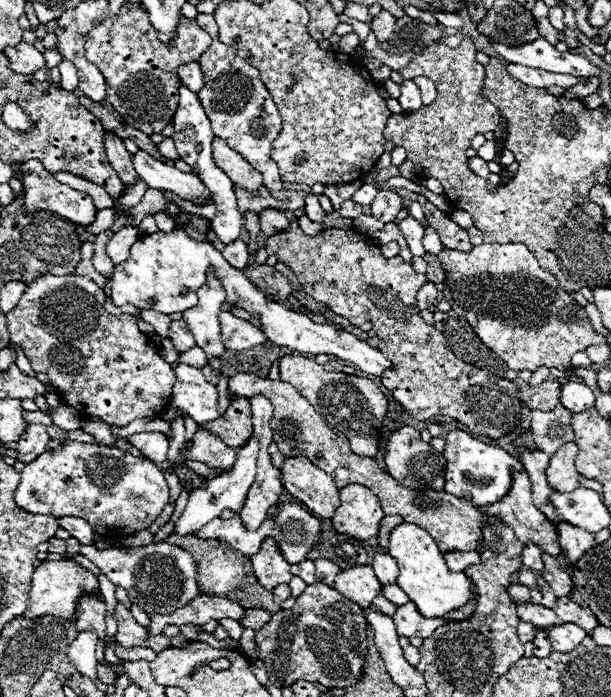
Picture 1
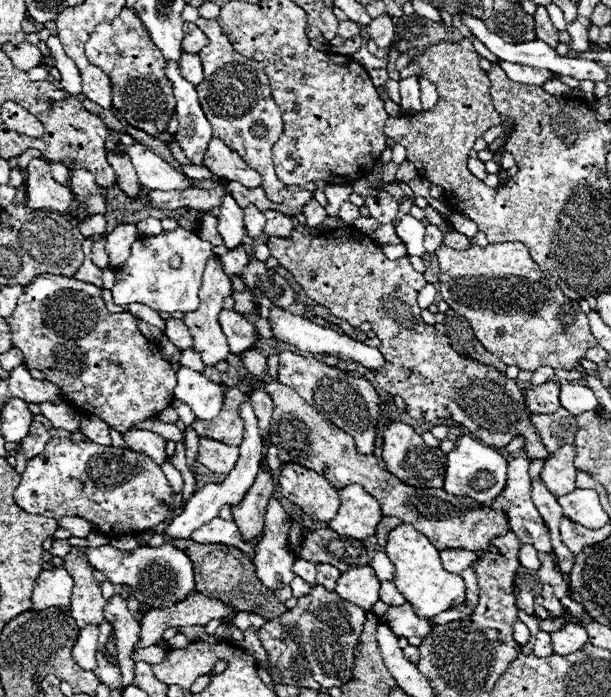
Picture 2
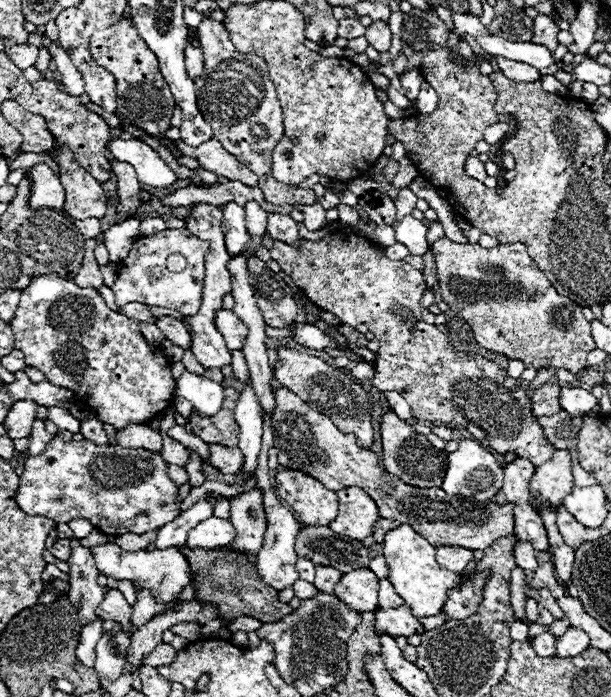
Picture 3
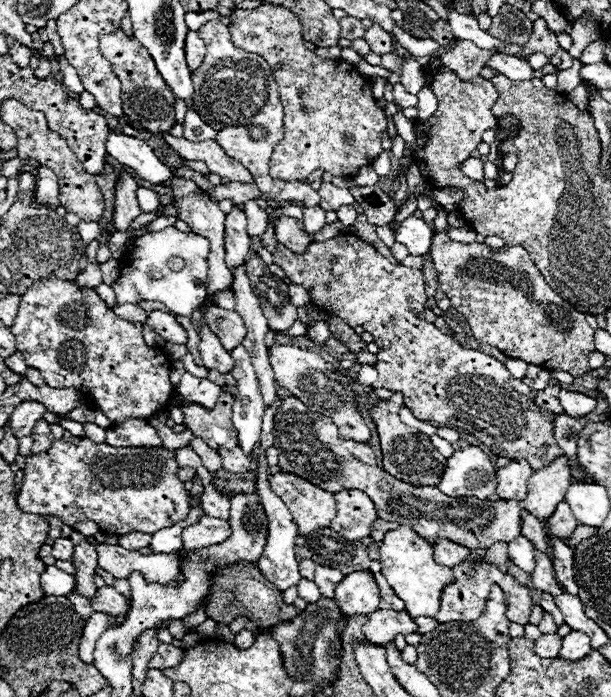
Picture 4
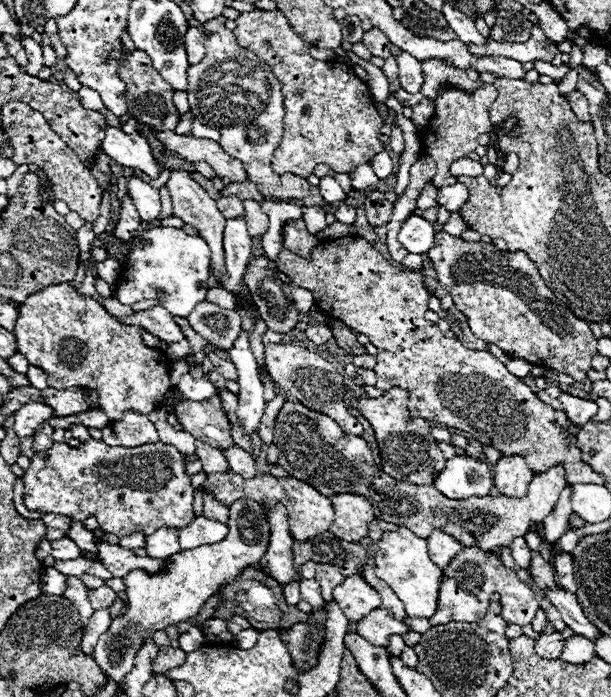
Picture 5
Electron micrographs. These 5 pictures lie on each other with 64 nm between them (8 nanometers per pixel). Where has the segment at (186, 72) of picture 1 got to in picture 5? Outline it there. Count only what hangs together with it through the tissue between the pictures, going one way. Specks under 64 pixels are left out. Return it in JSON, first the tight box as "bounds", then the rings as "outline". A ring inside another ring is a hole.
{"bounds":[186,26,206,66],"outline":[[[190,26],[188,32],[186,32],[186,54],[188,54],[188,64],[194,66],[198,64],[204,54],[206,54],[206,48],[204,48],[204,38],[202,38],[202,26]]]}

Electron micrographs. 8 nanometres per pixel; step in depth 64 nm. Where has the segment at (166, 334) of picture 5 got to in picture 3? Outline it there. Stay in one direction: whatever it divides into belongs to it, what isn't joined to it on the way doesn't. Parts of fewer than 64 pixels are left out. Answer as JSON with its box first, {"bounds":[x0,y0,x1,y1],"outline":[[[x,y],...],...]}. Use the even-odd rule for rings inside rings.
{"bounds":[156,316,190,348],"outline":[[[162,316],[162,318],[158,318],[158,322],[156,322],[156,326],[162,330],[162,334],[168,338],[168,340],[172,340],[172,344],[176,344],[176,346],[180,346],[180,348],[190,348],[190,332],[186,330],[186,326],[184,326],[184,322],[182,320],[176,320],[176,318],[172,318],[172,316]]]}

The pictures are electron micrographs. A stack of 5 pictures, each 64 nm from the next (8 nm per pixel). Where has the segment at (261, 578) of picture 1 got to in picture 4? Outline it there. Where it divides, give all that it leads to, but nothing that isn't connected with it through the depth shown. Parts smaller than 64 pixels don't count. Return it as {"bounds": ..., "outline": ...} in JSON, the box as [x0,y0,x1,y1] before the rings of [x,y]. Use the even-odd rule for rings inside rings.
{"bounds":[256,398,300,590],"outline":[[[280,398],[276,400],[276,404],[272,404],[266,412],[264,412],[264,422],[262,422],[262,436],[260,436],[260,454],[256,460],[258,466],[258,474],[256,474],[256,488],[258,488],[258,496],[262,500],[262,506],[266,510],[266,518],[268,518],[268,536],[266,536],[266,546],[264,552],[258,560],[258,570],[266,576],[266,580],[270,580],[278,590],[286,590],[290,586],[296,586],[300,580],[300,572],[298,572],[298,560],[294,554],[294,540],[298,534],[298,526],[288,510],[288,506],[272,492],[270,482],[268,482],[268,464],[266,464],[266,450],[272,446],[272,422],[274,422],[274,414],[278,410]]]}

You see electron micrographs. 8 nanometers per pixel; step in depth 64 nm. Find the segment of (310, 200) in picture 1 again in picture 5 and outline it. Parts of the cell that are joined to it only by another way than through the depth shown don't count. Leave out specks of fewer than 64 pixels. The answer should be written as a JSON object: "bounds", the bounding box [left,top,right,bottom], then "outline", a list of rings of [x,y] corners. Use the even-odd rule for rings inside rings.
{"bounds":[302,206,326,234],"outline":[[[302,206],[302,212],[304,212],[302,220],[304,220],[306,230],[310,234],[318,234],[320,230],[326,228],[326,220],[324,220],[324,214],[326,212],[324,212],[324,208],[320,208],[320,206],[310,206],[310,208]]]}

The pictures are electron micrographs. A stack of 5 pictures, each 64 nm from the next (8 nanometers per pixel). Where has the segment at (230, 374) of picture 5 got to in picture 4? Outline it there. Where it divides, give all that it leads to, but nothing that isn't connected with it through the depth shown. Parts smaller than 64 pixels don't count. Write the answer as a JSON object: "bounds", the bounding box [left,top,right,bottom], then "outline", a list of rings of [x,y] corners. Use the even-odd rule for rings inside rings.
{"bounds":[198,324,234,374],"outline":[[[204,324],[200,330],[200,344],[198,344],[198,350],[200,350],[200,358],[202,358],[202,366],[206,368],[216,368],[218,372],[226,374],[232,370],[234,362],[232,362],[232,356],[230,352],[222,346],[222,342],[218,340],[218,336],[214,332],[210,332],[210,328]]]}

